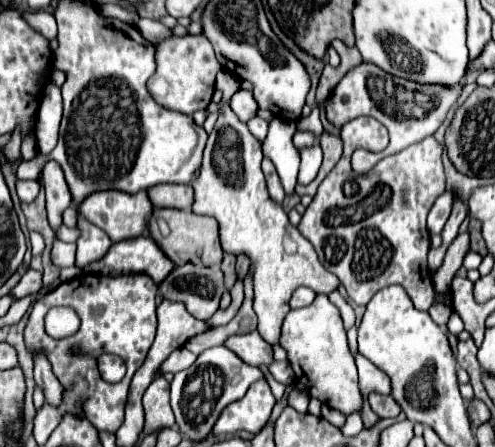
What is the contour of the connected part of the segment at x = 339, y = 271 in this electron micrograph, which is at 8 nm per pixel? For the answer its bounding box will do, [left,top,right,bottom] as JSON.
[298,117,446,311]

